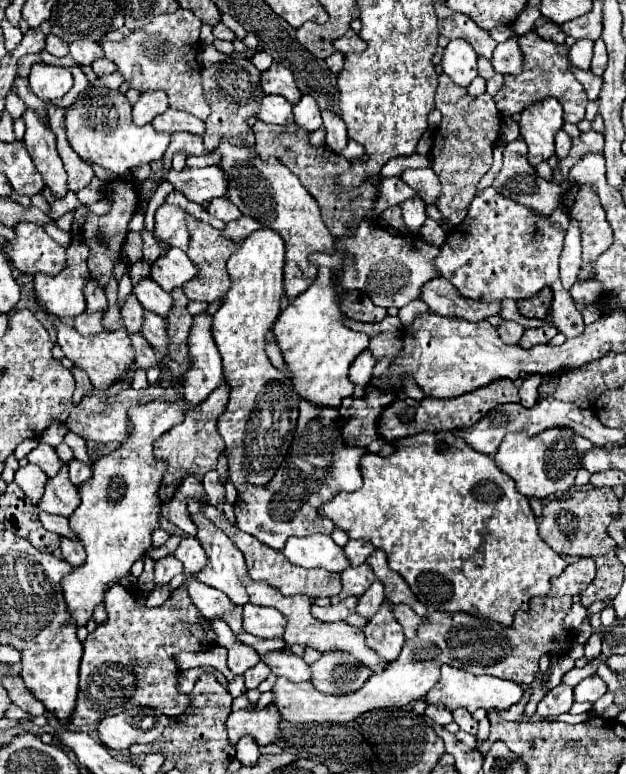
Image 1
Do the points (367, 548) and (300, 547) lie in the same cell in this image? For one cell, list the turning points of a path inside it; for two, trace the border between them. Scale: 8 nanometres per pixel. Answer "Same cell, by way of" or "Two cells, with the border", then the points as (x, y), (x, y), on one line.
Two cells, with the border (343, 548), (351, 565)

